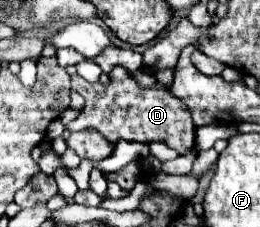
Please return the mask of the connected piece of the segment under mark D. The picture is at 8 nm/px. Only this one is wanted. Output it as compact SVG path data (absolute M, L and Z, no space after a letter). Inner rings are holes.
M115 65L109 73L109 83L105 87L103 83L85 81L81 75L73 75L71 85L73 91L85 97L83 111L77 119L69 123L71 131L97 131L111 145L117 145L119 139L139 143L161 141L175 149L179 155L185 155L195 147L195 125L189 109L183 101L179 101L179 97L173 97L171 89L167 89L159 81L153 87L141 87L125 67Z

